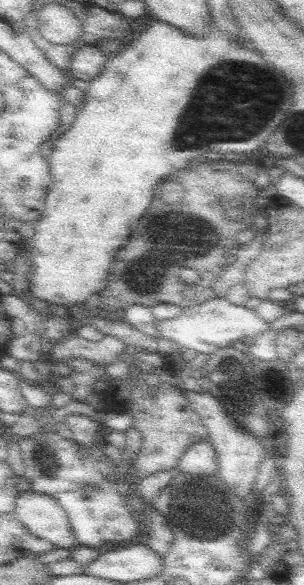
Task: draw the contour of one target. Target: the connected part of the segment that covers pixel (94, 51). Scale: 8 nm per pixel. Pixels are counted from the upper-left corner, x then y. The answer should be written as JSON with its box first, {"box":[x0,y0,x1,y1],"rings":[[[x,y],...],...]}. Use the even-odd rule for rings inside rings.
{"box":[69,45,108,81],"rings":[[[86,45],[76,50],[70,58],[69,76],[82,81],[92,81],[97,75],[104,70],[108,58],[97,45]]]}

